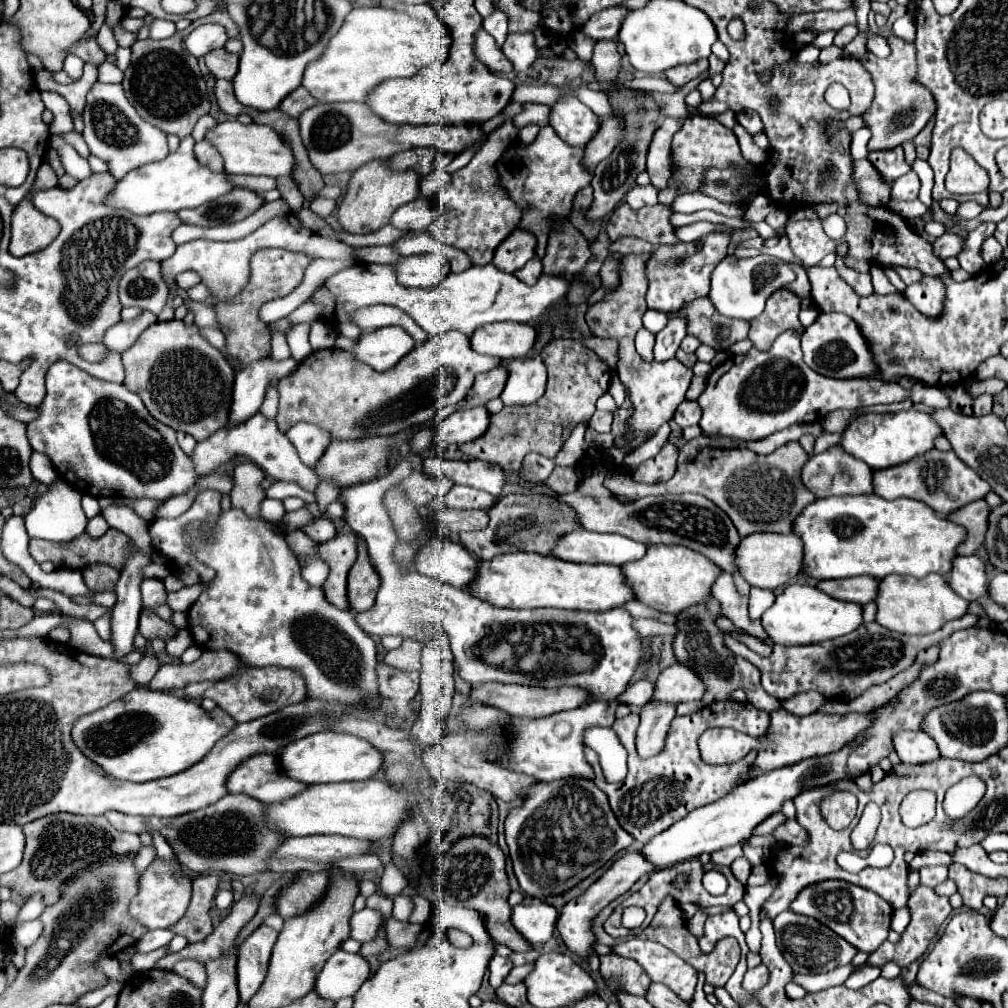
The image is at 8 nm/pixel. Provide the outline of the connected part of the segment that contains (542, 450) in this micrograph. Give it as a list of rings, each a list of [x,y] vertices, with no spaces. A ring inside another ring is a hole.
[[[552,340],[542,350],[542,360],[548,368],[544,396],[528,406],[504,406],[498,414],[492,414],[492,426],[482,438],[460,446],[460,450],[470,458],[498,464],[506,472],[508,484],[520,486],[524,490],[534,490],[540,486],[520,478],[524,456],[538,452],[542,456],[556,458],[572,430],[582,422],[590,422],[592,414],[596,412],[596,400],[602,396],[602,392],[608,392],[610,386],[608,364],[578,340]]]

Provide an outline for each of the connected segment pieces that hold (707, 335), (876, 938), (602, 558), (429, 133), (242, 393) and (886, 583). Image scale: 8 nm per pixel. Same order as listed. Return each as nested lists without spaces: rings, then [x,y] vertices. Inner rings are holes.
[[[708,298],[692,302],[686,310],[680,310],[680,314],[688,316],[688,334],[700,338],[702,344],[712,346],[714,350],[728,350],[748,336],[748,322],[718,314]]]
[[[822,880],[822,882],[806,886],[792,900],[790,910],[794,914],[818,918],[818,922],[826,924],[830,930],[834,930],[844,940],[848,940],[852,946],[868,954],[874,952],[888,938],[890,916],[892,916],[890,904],[882,902],[878,894],[864,890],[860,886],[854,886],[850,882],[844,882],[844,880]]]
[[[570,530],[558,536],[552,556],[586,564],[626,564],[642,558],[646,544],[634,542],[618,534],[598,534],[586,530]]]
[[[358,102],[316,104],[314,108],[306,110],[298,122],[300,122],[302,142],[308,150],[310,162],[322,176],[340,174],[340,172],[346,172],[346,170],[354,172],[360,166],[364,166],[368,160],[388,158],[390,154],[396,154],[398,150],[406,150],[410,146],[436,146],[442,154],[448,154],[448,152],[460,154],[466,146],[470,146],[472,142],[476,142],[480,138],[480,128],[468,128],[468,126],[410,126],[410,124],[396,126],[396,124],[388,124],[382,118],[378,118],[376,114],[372,114],[366,104],[358,104]]]
[[[268,356],[240,370],[234,378],[228,424],[236,426],[240,422],[246,422],[246,418],[252,418],[264,400],[264,392],[270,380],[288,376],[290,372],[296,370],[296,366],[298,362],[294,358],[276,362],[272,360],[272,356]]]
[[[890,574],[880,580],[874,602],[876,602],[876,622],[880,626],[886,626],[888,630],[900,632],[900,634],[936,632],[944,622],[964,616],[966,608],[968,608],[968,602],[964,598],[960,598],[958,594],[954,594],[948,588],[944,576],[940,576],[940,574],[928,574],[924,578]]]

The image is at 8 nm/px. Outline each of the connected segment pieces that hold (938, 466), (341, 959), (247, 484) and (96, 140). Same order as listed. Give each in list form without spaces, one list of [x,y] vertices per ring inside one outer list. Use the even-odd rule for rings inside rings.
[[[928,450],[926,454],[920,454],[908,462],[884,468],[884,470],[874,470],[874,494],[886,498],[886,500],[896,500],[900,496],[912,498],[918,502],[928,504],[938,516],[946,518],[950,512],[958,510],[960,506],[984,498],[988,494],[990,486],[974,472],[970,470],[954,450],[942,452],[942,450]]]
[[[342,948],[330,956],[322,972],[316,978],[314,990],[322,998],[340,1000],[344,996],[354,996],[358,988],[368,980],[370,964],[360,954],[344,952]]]
[[[244,462],[234,468],[234,488],[230,492],[232,506],[244,510],[252,518],[260,518],[260,504],[266,498],[260,486],[266,476],[252,462]]]
[[[96,82],[86,98],[86,110],[84,110],[84,132],[82,132],[90,152],[104,162],[108,162],[110,174],[120,180],[130,170],[140,168],[148,162],[156,162],[168,156],[168,142],[166,134],[158,130],[156,126],[148,124],[138,116],[134,106],[130,106],[128,98],[124,96],[124,90],[120,84],[102,84]]]

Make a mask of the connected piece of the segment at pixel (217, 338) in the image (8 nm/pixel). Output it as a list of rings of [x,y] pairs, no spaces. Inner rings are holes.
[[[200,328],[200,334],[218,350],[224,350],[224,334],[216,328]]]

